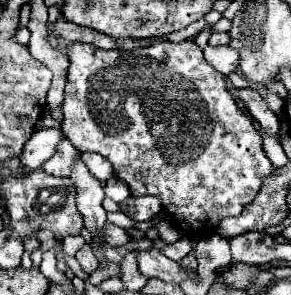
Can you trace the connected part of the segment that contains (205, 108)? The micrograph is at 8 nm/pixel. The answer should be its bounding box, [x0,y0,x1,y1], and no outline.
[63,40,275,236]

